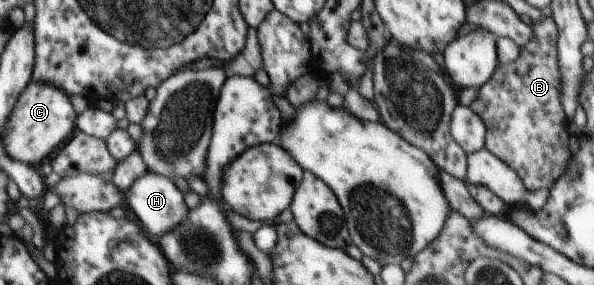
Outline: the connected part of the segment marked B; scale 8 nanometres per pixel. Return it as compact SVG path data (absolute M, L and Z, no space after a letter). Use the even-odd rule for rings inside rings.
M540 16L539 20L534 23L534 37L523 46L519 46L519 57L516 61L510 64L498 64L498 67L495 69L495 72L492 74L492 77L484 84L481 85L480 91L477 99L471 104L471 108L474 110L474 113L477 113L482 121L487 127L487 135L485 140L485 148L498 156L498 159L501 159L503 162L506 162L516 173L520 176L520 179L523 181L525 188L528 192L533 192L537 189L548 188L557 181L559 177L564 175L564 172L567 170L569 161L571 157L569 156L569 147L568 139L570 136L568 134L568 123L569 119L566 117L563 109L563 103L561 102L561 71L559 68L559 61L557 56L557 41L559 38L559 31L552 16Z

